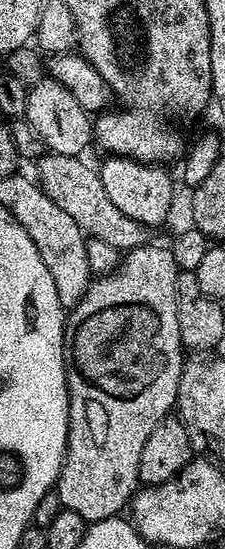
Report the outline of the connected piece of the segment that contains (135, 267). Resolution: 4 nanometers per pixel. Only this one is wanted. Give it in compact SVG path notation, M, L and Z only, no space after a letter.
M170 246L138 247L126 252L122 256L117 268L117 273L98 276L92 282L77 301L75 307L70 308L65 319L63 329L63 341L65 344L65 359L69 364L67 369L67 392L69 393L69 433L67 434L67 452L63 458L63 468L59 474L57 490L59 493L59 506L62 510L77 513L87 524L96 523L105 517L119 515L120 512L130 504L139 482L139 462L141 461L141 449L145 449L145 441L149 441L149 433L157 429L157 425L162 419L168 418L172 414L179 398L179 382L185 362L185 348L181 341L181 333L177 325L177 277L180 269L173 261L173 253Z

